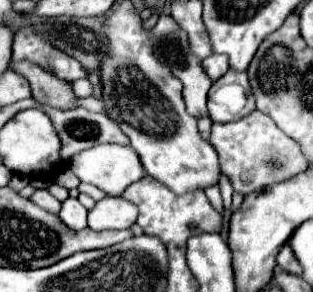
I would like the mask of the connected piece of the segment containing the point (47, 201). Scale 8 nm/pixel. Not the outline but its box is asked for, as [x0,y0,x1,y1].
[31,191,61,213]

